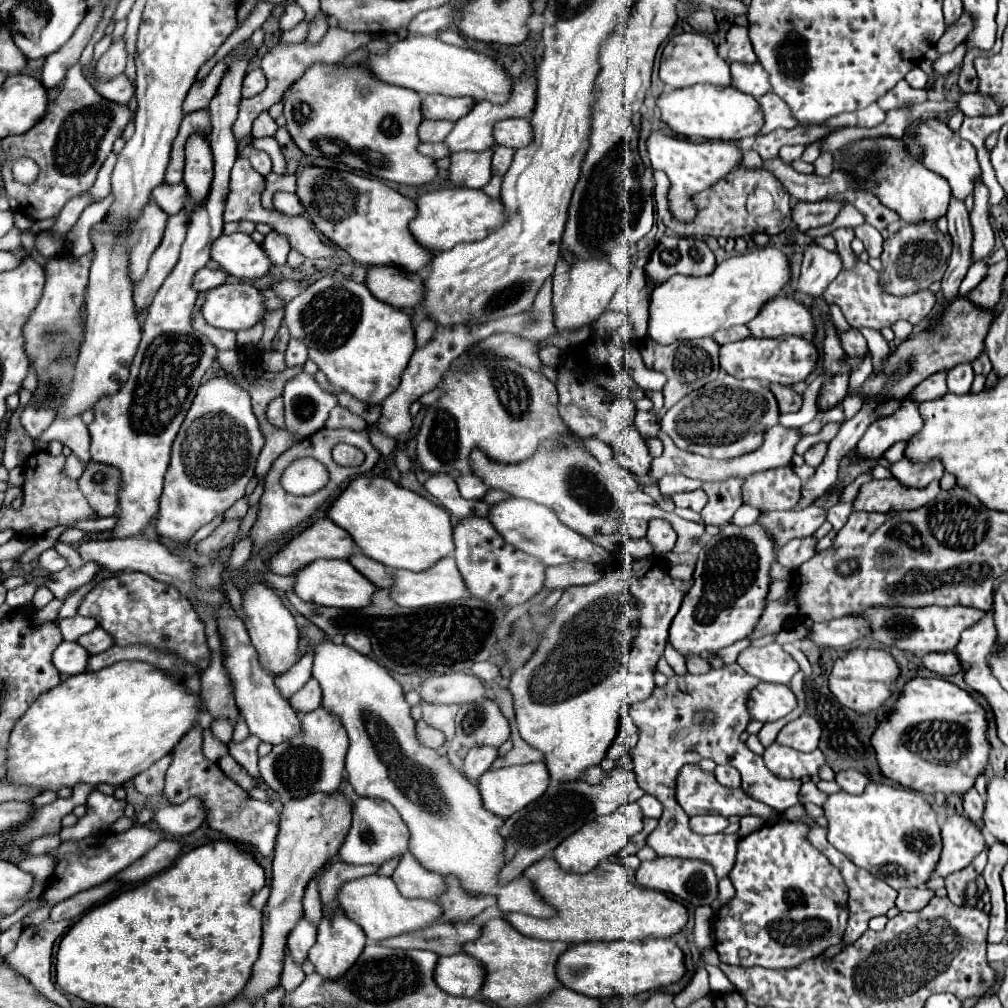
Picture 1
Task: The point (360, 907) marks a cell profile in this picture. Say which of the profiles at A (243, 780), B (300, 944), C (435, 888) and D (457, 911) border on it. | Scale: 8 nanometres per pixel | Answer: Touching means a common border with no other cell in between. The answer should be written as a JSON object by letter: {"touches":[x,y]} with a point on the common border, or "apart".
{"A":"apart","B":"apart","C":{"touches":[408,897]},"D":{"touches":[442,908]}}

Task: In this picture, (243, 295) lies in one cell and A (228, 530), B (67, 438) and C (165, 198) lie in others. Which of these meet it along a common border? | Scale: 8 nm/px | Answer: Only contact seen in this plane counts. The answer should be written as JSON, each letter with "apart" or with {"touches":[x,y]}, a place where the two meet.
{"A":"apart","B":"apart","C":"apart"}

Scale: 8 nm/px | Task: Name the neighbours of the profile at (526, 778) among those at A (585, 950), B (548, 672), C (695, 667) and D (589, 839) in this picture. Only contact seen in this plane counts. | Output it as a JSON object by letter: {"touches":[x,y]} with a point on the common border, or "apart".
{"A":"apart","B":{"touches":[547,770]},"C":"apart","D":"apart"}

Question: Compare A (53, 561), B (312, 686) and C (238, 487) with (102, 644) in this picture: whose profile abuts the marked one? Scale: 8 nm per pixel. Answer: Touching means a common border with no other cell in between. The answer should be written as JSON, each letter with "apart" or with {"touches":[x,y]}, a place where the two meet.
{"A":"apart","B":"apart","C":"apart"}

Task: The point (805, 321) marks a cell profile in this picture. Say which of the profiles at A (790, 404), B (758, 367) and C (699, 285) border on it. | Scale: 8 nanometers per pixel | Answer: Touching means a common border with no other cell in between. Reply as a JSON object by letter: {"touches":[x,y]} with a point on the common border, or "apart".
{"A":"apart","B":{"touches":[777,336]},"C":{"touches":[763,306]}}

